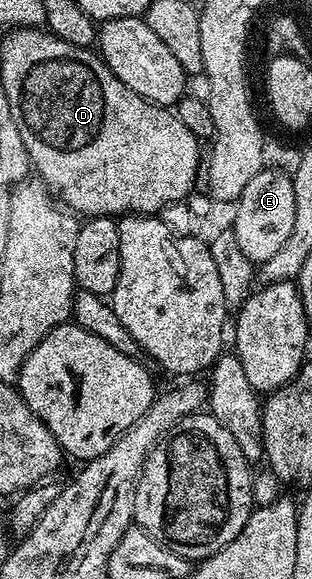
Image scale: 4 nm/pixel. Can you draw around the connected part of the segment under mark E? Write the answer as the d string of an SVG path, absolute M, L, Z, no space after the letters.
M264 167L250 179L236 201L232 229L240 251L253 264L261 264L278 254L293 232L294 186L292 176L284 171Z

